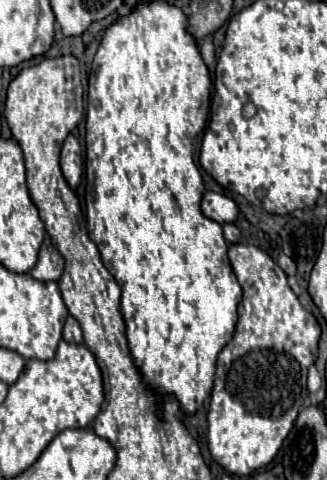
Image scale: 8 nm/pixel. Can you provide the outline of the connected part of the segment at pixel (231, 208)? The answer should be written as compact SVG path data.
M205 191L203 193L201 211L203 211L205 217L209 217L209 219L221 223L221 225L233 223L239 213L238 206L235 205L235 201L231 197L215 193L215 191Z

